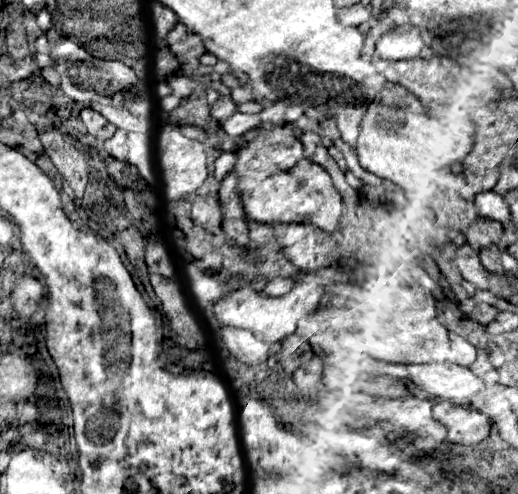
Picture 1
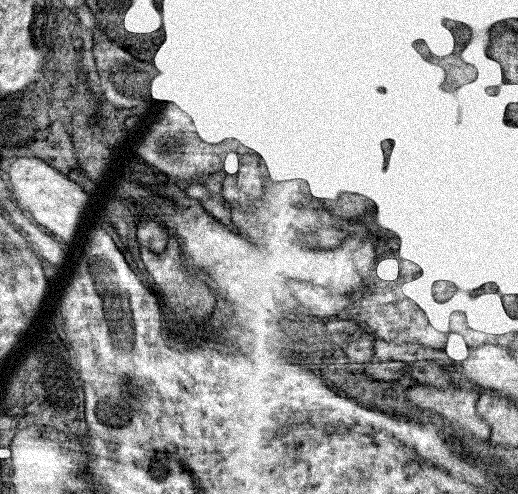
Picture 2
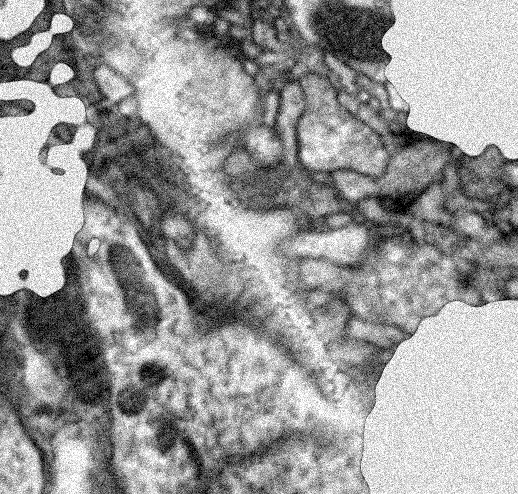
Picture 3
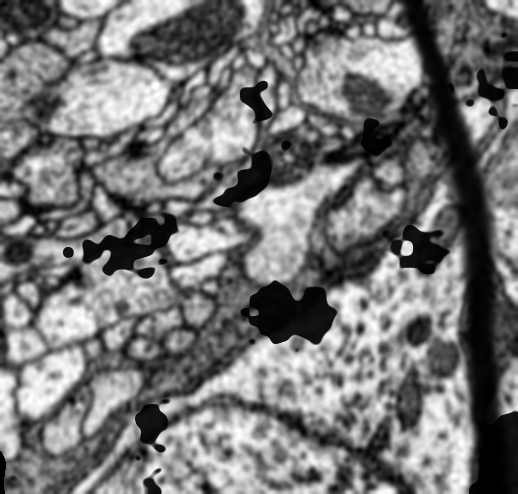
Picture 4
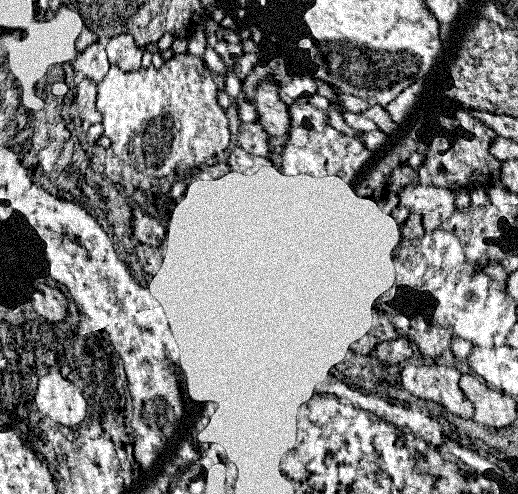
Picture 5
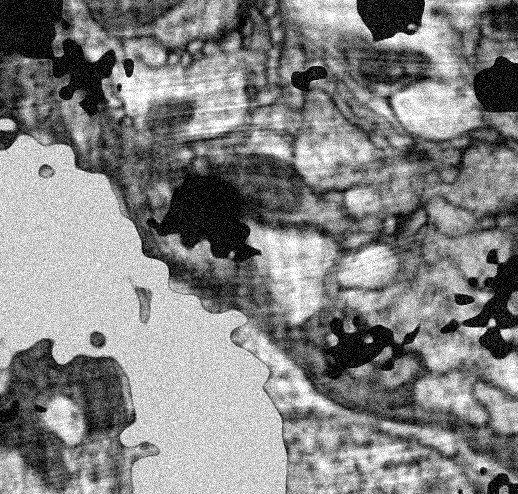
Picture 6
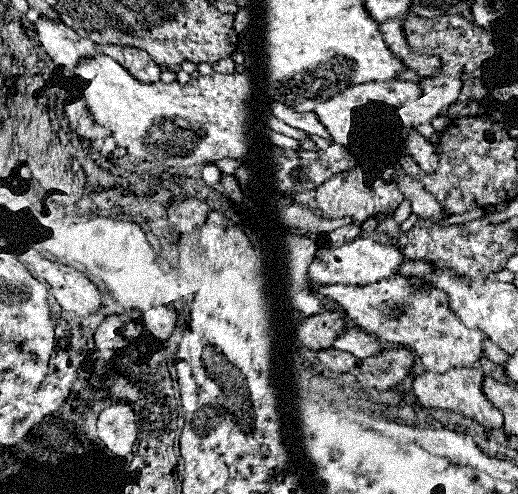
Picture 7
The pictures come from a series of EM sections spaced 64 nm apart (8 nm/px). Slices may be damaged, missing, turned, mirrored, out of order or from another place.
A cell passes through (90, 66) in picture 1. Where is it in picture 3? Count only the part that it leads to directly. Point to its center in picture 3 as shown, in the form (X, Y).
(95, 29)

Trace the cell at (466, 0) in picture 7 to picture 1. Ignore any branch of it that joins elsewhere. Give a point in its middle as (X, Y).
(456, 22)

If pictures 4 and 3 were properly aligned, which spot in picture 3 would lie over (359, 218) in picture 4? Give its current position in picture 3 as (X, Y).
(212, 271)

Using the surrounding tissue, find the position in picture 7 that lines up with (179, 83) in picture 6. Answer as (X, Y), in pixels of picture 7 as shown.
(181, 103)

